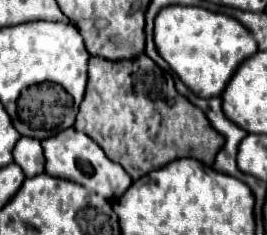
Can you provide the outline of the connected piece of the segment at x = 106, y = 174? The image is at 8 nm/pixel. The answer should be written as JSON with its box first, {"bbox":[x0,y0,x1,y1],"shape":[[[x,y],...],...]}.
{"bbox":[42,128,132,200],"shape":[[[68,128],[66,132],[60,132],[58,136],[50,140],[42,140],[42,148],[44,148],[44,158],[46,158],[46,174],[82,184],[86,190],[92,190],[94,194],[106,200],[120,198],[132,184],[130,176],[118,164],[106,158],[102,148],[92,138],[88,138],[84,132],[78,132],[74,128]]]}

